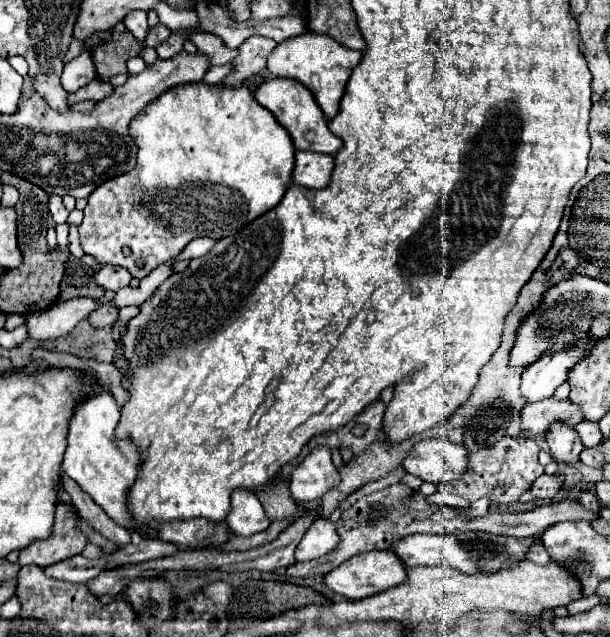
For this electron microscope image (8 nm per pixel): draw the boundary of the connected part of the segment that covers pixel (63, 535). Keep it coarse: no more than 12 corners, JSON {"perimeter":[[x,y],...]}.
{"perimeter":[[58,503],[52,537],[22,549],[18,563],[48,567],[88,543],[78,513]]}

